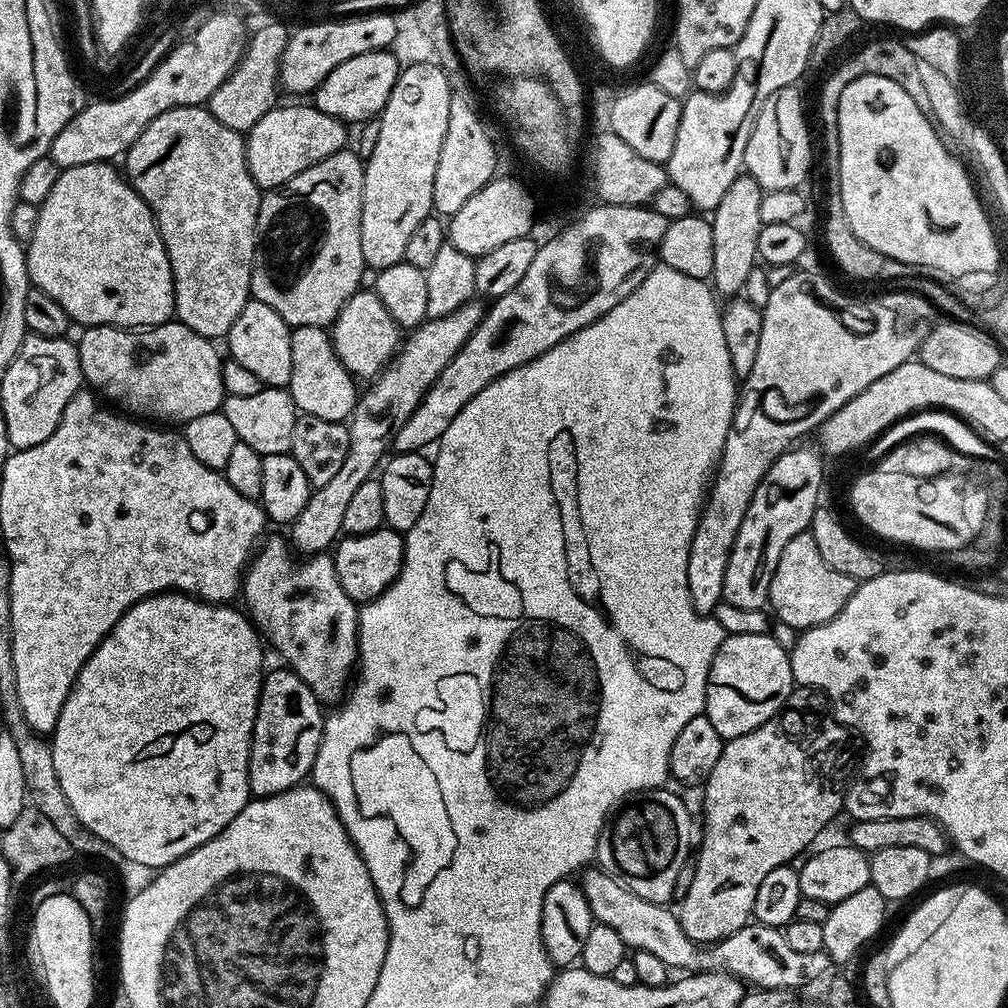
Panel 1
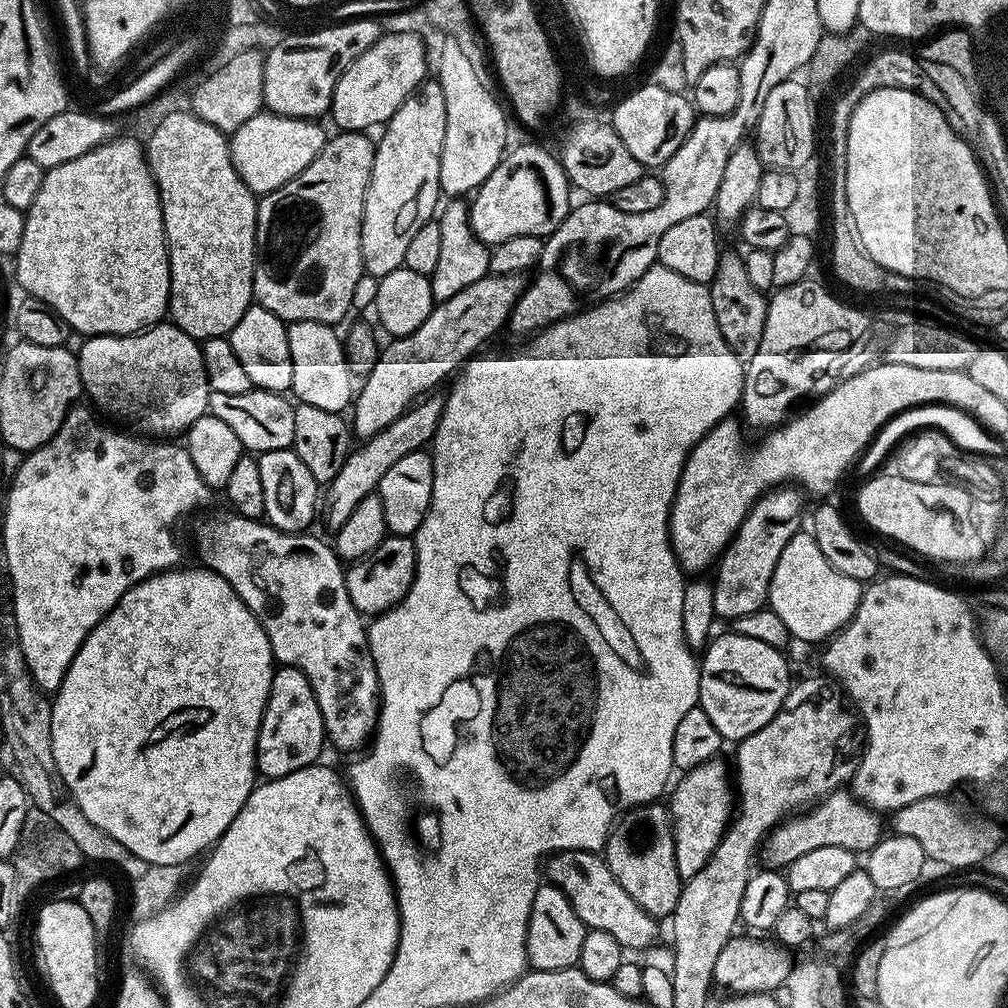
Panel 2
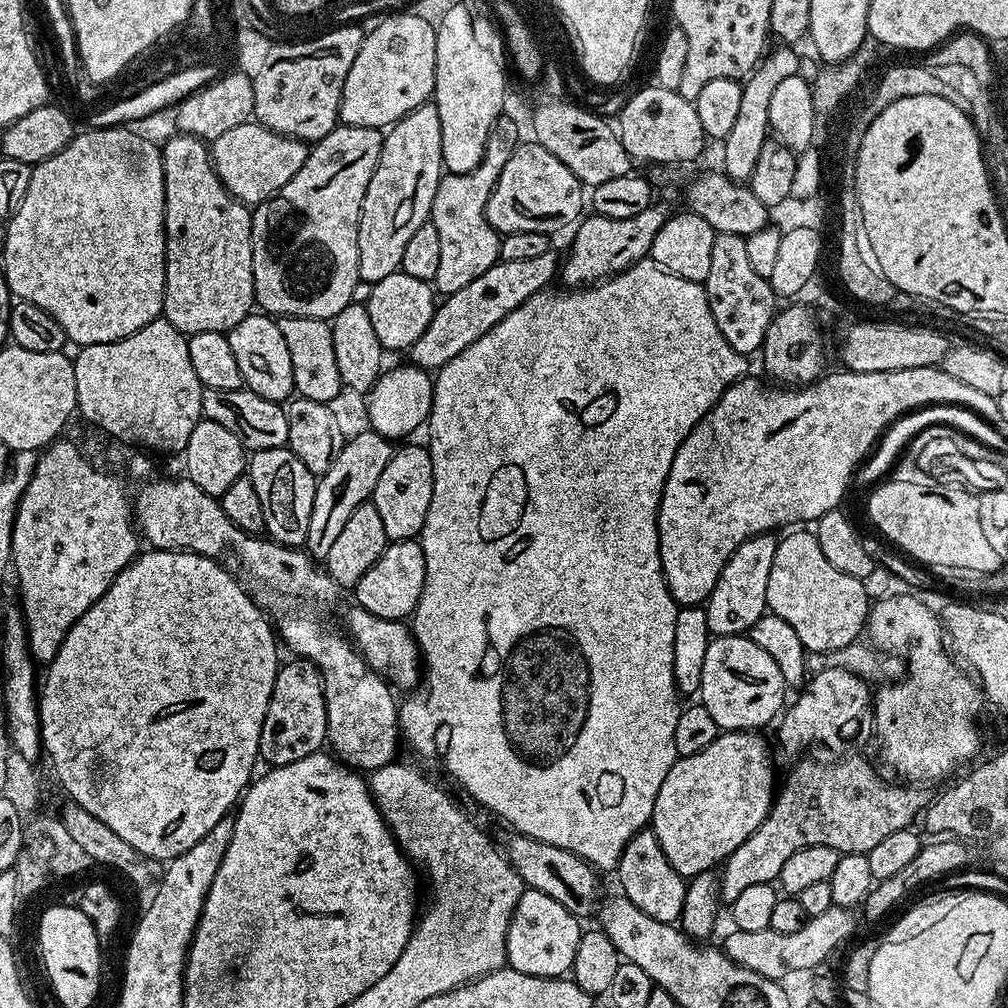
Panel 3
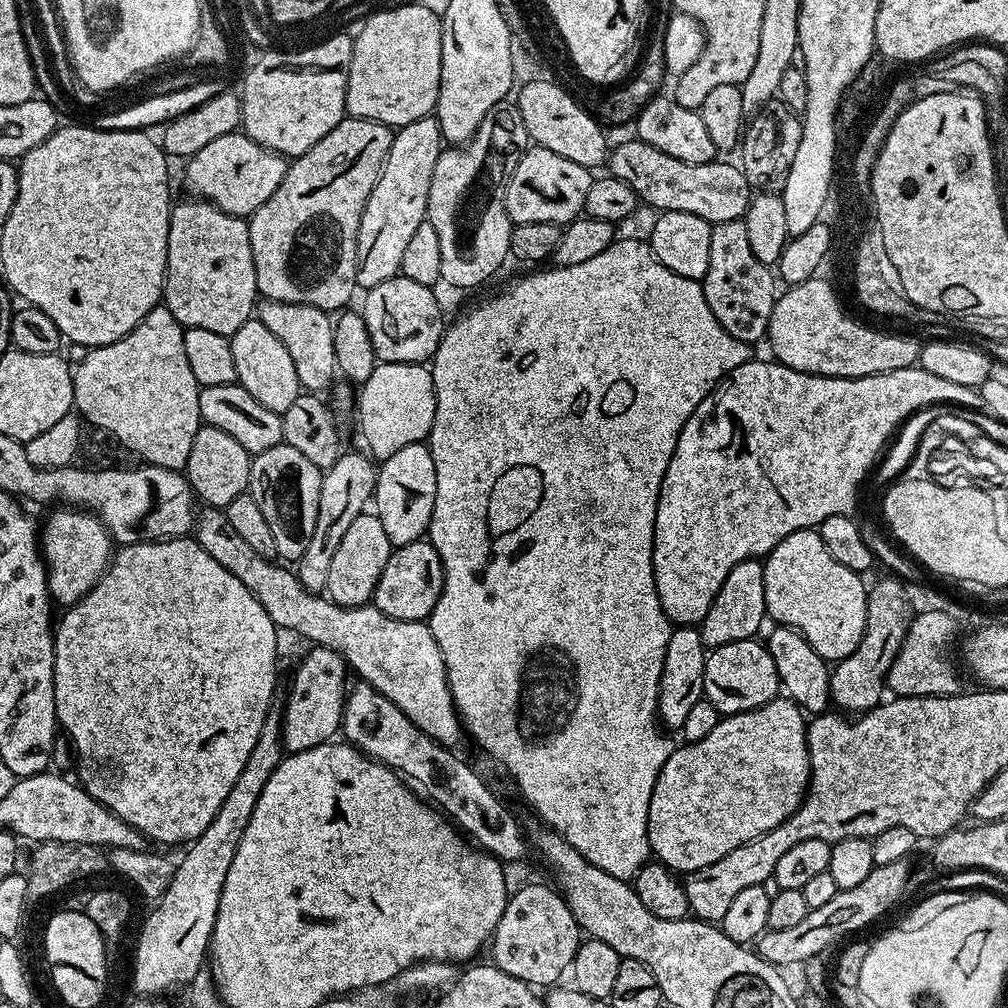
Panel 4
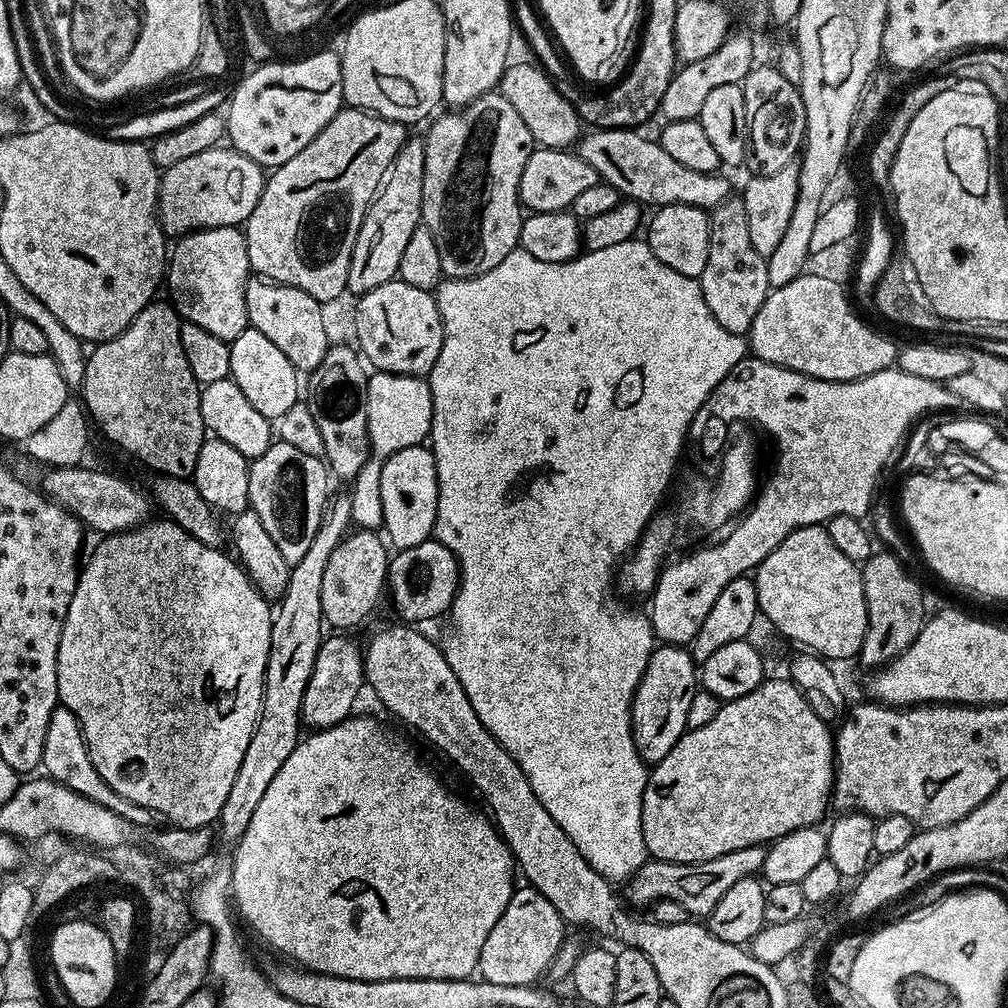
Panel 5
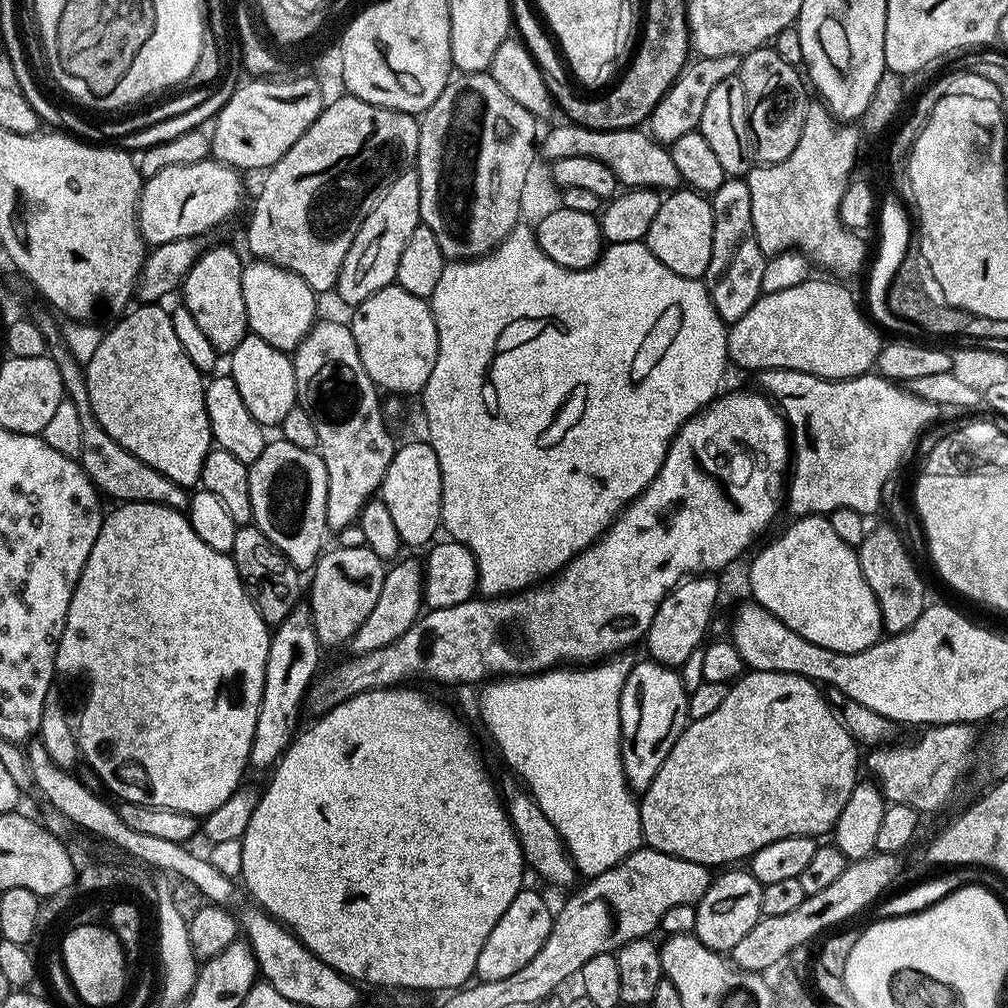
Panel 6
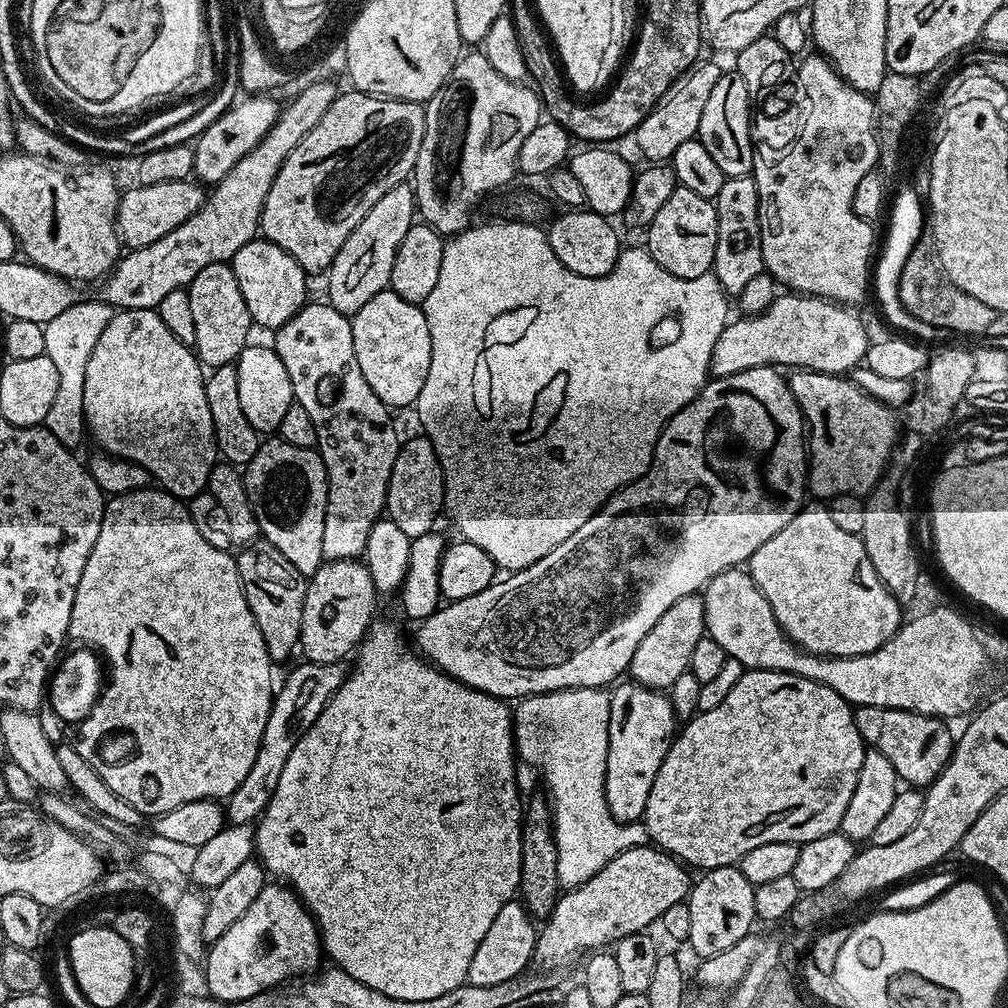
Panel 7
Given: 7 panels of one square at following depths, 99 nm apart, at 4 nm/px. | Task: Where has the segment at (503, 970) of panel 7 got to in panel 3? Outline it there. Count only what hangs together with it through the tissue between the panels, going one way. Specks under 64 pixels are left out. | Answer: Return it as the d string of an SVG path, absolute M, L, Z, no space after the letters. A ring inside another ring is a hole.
M529 888L518 898L518 906L510 918L506 934L507 967L522 970L522 974L563 977L571 973L574 950L578 950L581 921L562 902L554 902L550 894Z

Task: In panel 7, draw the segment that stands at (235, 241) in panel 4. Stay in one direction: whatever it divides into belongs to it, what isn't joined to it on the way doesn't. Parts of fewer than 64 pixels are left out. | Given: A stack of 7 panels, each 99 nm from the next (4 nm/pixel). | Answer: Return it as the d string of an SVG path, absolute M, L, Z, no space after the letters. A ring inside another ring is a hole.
M231 263L206 266L206 270L198 274L198 278L187 284L186 291L190 298L190 311L194 314L194 351L197 360L208 370L235 364L242 350L250 343L248 335L254 332L254 325L250 318L250 310L246 310L246 298L242 298L242 290L238 290L238 278L234 278Z

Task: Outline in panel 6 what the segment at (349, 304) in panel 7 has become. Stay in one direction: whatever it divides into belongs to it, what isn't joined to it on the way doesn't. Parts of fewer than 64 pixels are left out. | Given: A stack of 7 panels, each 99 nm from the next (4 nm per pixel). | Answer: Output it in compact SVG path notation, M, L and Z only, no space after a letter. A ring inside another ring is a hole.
M406 170L398 174L394 182L390 182L386 194L382 194L374 210L370 210L366 222L362 222L350 250L346 250L346 258L334 289L335 295L340 295L348 306L355 306L370 298L370 294L393 283L402 249L421 222L418 174L414 170Z

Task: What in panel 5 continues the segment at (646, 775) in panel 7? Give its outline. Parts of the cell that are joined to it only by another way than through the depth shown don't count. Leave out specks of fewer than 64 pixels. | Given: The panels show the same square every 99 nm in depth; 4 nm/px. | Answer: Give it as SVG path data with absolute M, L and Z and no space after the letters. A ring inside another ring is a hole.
M661 643L653 648L650 662L642 674L632 699L632 737L645 764L654 766L674 750L688 723L686 713L698 690L698 665L687 647Z

